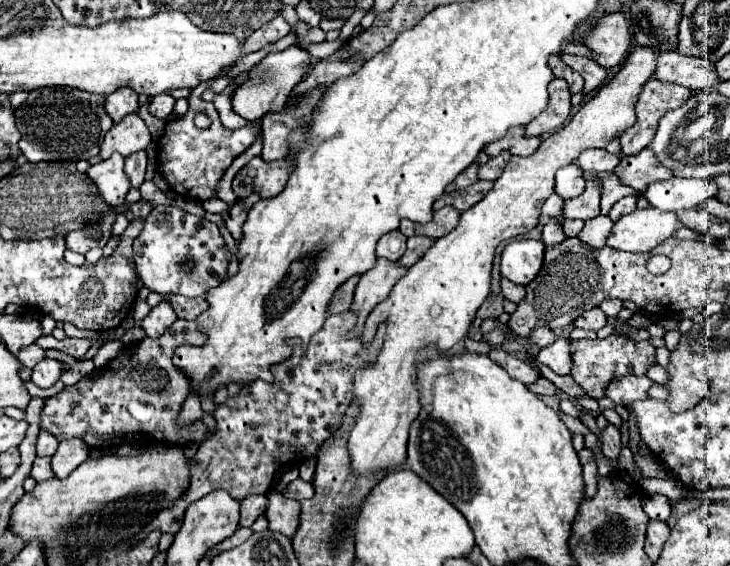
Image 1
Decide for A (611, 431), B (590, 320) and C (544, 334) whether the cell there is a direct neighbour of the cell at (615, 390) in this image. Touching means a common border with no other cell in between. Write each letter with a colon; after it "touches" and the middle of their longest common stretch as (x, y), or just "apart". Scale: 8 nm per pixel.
A: apart
B: apart
C: apart

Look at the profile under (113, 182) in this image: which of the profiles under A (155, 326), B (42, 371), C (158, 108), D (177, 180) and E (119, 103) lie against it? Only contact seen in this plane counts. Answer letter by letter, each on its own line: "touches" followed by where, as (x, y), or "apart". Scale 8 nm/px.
A: apart
B: apart
C: apart
D: apart
E: apart

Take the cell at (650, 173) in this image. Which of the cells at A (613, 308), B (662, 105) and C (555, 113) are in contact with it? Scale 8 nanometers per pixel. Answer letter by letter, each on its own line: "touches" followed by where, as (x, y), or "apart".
A: apart
B: touches (636, 153)
C: apart

